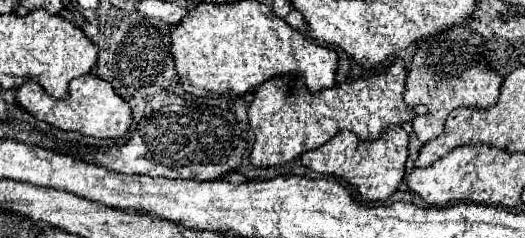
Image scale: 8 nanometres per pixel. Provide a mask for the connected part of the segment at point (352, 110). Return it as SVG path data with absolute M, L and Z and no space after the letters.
M393 62L383 74L371 78L349 80L335 84L317 94L311 94L303 84L291 88L285 78L273 78L257 88L247 110L249 126L255 132L255 142L249 160L255 168L269 168L295 160L303 152L319 148L341 130L357 134L359 140L375 140L389 126L411 122L417 114L403 102L407 70L403 62Z

